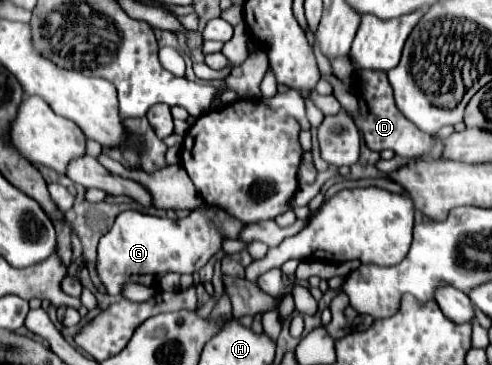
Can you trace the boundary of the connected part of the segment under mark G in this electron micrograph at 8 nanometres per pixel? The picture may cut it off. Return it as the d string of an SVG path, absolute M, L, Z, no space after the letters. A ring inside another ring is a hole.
M202 205L190 211L184 219L162 219L144 215L140 211L124 211L118 215L114 227L100 239L98 245L98 273L110 295L120 295L122 285L130 277L144 277L144 285L156 285L164 273L196 273L206 261L222 249L222 237L238 239L244 223L230 217L224 209Z

